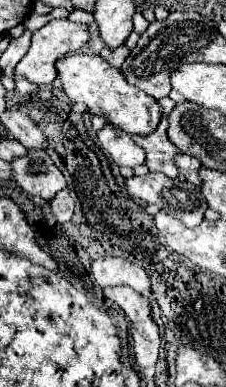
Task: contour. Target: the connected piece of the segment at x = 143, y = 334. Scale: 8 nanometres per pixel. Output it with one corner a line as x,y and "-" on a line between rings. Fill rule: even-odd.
127,285
103,289
103,293
107,299
117,303
125,311
127,319
131,321
133,351
139,369
153,367
157,363
157,353
159,353
159,329
151,319
149,299
137,295

